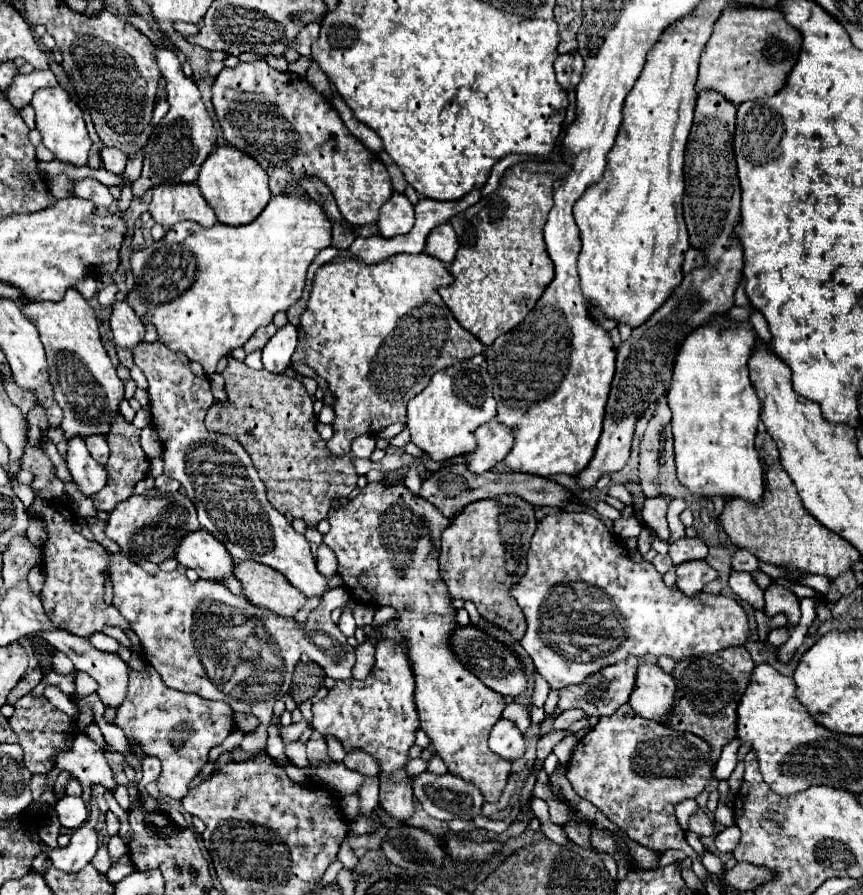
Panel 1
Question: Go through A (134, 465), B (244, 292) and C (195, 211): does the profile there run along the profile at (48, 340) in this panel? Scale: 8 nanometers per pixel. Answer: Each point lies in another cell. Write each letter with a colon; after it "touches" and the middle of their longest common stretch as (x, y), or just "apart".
A: touches (112, 423)
B: apart
C: apart

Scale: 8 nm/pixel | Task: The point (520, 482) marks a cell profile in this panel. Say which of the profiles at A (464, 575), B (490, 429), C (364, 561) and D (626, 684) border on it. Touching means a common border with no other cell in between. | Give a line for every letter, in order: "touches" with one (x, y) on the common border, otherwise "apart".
A: touches (493, 498)
B: touches (475, 472)
C: touches (434, 505)
D: apart

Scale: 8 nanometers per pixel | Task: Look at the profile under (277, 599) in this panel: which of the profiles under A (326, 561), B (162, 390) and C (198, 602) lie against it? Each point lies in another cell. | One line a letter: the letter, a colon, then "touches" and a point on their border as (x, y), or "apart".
A: apart
B: touches (277, 571)
C: touches (264, 608)

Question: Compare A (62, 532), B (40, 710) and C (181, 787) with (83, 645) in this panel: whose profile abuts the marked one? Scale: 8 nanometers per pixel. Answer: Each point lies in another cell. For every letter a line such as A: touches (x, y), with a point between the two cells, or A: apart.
A: touches (72, 633)
B: apart
C: touches (126, 690)

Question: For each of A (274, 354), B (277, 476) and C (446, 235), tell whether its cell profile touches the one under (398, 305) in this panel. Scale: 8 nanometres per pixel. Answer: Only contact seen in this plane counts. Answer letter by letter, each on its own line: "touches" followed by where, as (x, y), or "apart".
A: touches (295, 346)
B: touches (334, 455)
C: touches (436, 258)

